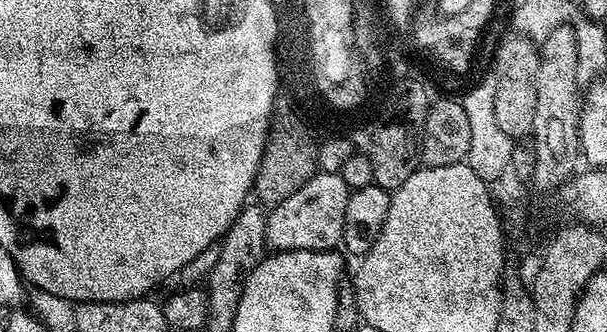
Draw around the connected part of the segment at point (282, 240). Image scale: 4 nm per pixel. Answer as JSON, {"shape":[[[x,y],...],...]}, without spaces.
{"shape":[[[317,174],[294,196],[271,207],[266,214],[266,240],[273,251],[282,250],[336,250],[341,245],[342,220],[350,191],[340,174]]]}

